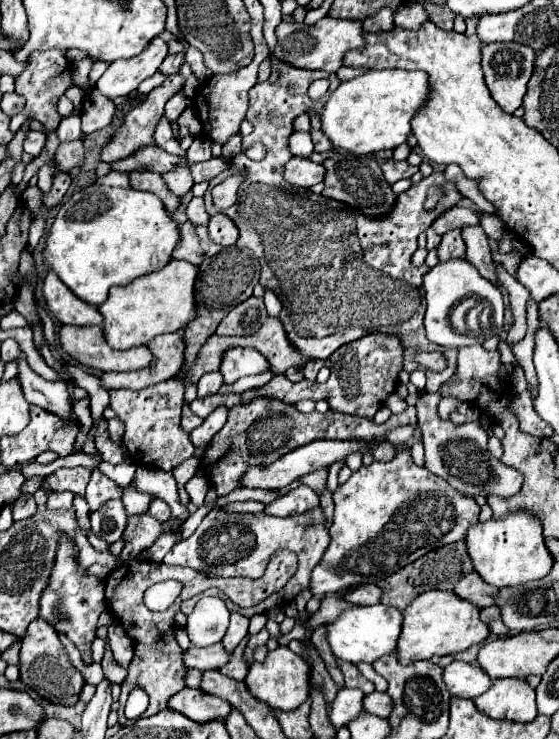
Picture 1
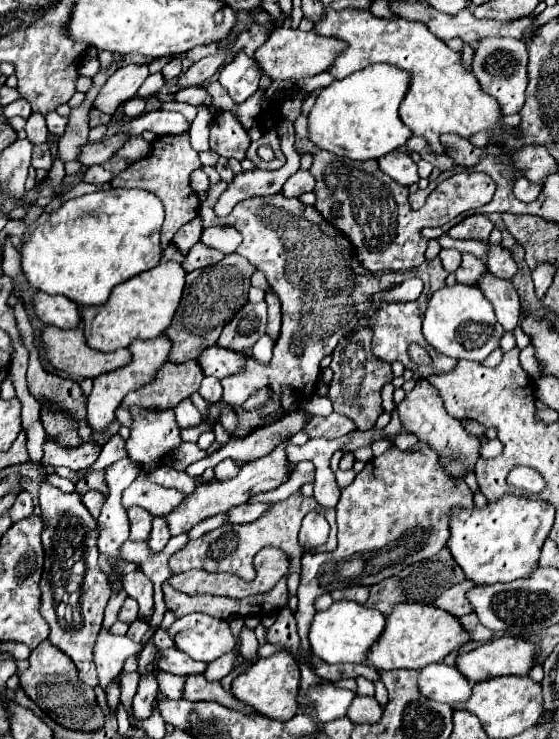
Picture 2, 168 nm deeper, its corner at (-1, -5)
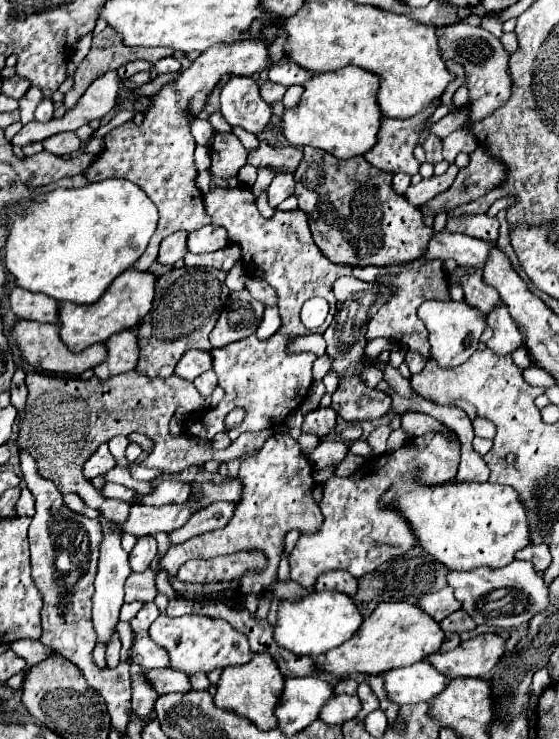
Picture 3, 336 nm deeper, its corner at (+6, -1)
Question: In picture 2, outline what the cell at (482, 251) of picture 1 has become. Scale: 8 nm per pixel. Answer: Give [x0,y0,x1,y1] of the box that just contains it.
[480,273,520,331]

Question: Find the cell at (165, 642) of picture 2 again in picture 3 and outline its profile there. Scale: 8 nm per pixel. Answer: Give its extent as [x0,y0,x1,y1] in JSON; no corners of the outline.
[93,531,131,645]

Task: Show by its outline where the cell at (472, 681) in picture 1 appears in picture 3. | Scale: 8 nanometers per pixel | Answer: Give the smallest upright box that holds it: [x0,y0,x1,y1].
[385,661,449,705]

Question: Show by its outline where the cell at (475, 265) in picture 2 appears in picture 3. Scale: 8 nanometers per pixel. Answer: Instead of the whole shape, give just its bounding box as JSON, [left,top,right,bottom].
[461,271,501,315]

